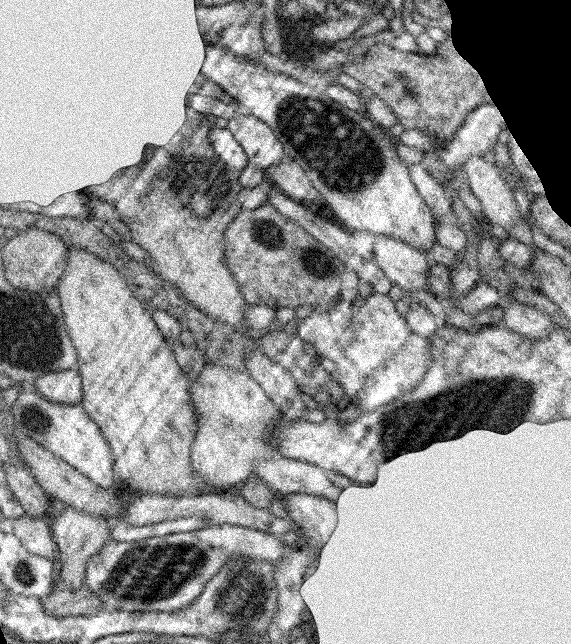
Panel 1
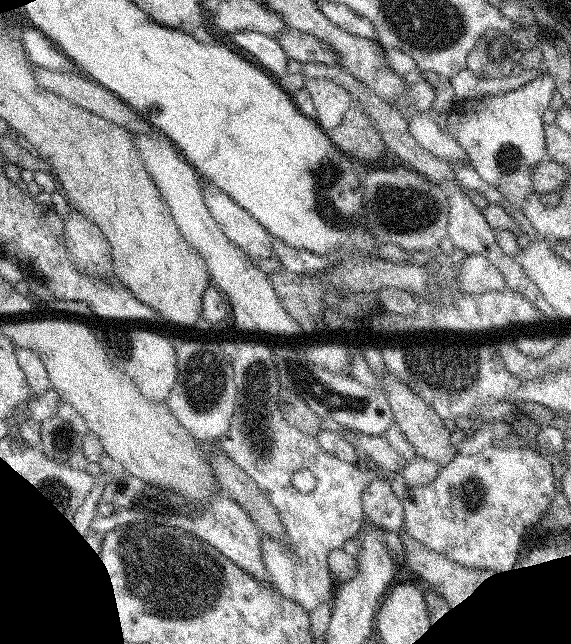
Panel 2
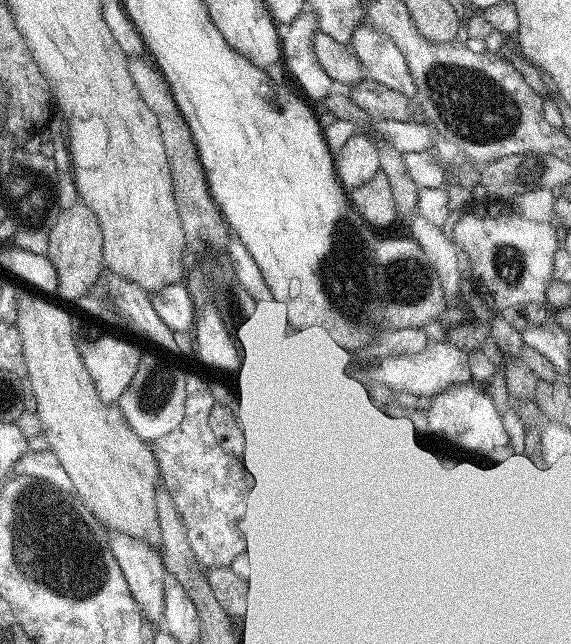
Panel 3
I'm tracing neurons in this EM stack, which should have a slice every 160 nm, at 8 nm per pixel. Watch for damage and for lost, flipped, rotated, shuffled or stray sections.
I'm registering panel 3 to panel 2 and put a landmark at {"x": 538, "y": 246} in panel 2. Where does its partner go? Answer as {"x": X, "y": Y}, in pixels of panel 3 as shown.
{"x": 515, "y": 346}

